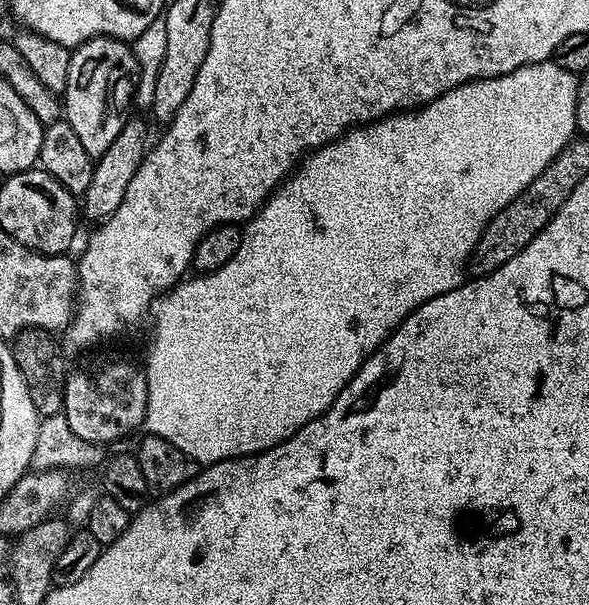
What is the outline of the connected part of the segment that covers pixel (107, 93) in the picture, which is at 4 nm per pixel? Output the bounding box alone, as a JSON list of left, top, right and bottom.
[64,35,138,161]

